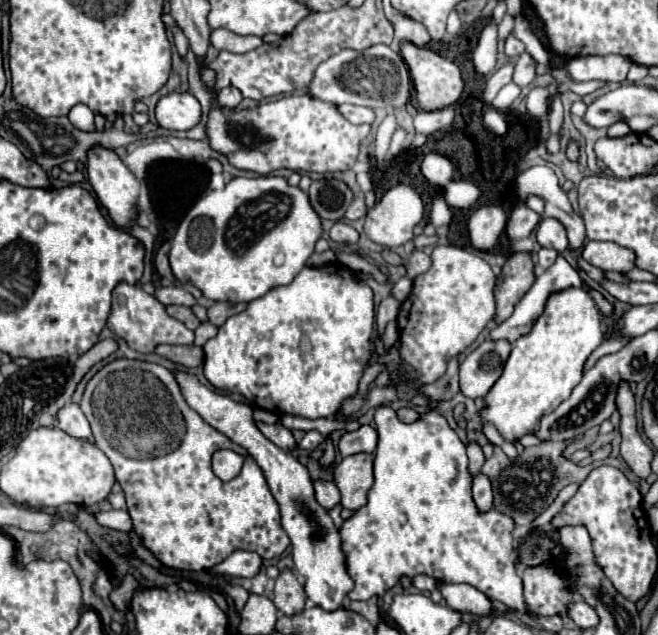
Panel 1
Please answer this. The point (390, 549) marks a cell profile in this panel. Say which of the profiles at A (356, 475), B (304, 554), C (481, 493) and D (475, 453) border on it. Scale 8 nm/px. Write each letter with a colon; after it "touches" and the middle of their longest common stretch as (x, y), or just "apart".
A: touches (371, 484)
B: touches (344, 564)
C: touches (475, 502)
D: touches (468, 462)

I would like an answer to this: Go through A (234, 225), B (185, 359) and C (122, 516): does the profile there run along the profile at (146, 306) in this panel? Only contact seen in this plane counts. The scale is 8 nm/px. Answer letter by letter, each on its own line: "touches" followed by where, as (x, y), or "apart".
A: apart
B: touches (173, 344)
C: apart

